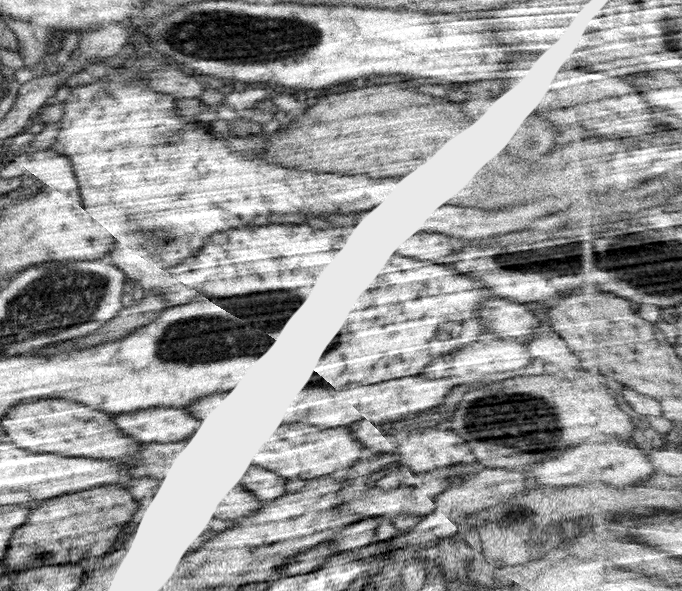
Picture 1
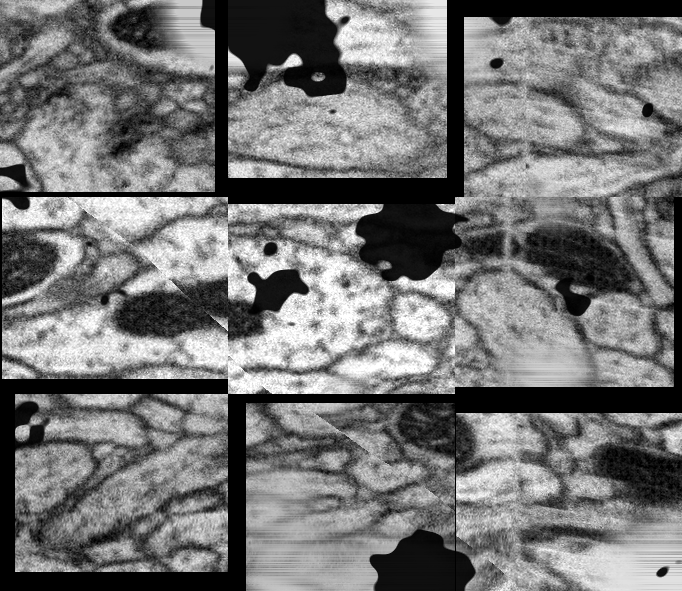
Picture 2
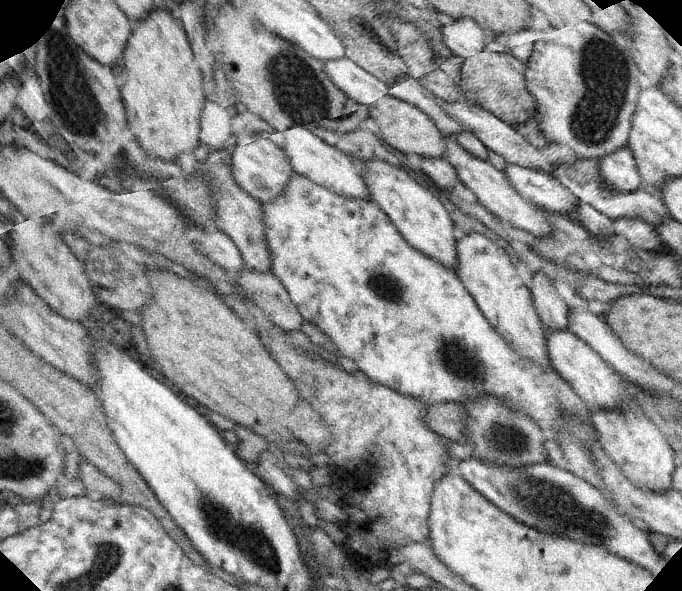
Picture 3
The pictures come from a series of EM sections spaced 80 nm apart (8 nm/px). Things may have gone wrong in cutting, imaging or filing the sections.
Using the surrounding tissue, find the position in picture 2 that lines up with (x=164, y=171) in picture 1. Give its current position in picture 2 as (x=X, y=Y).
(x=116, y=163)

